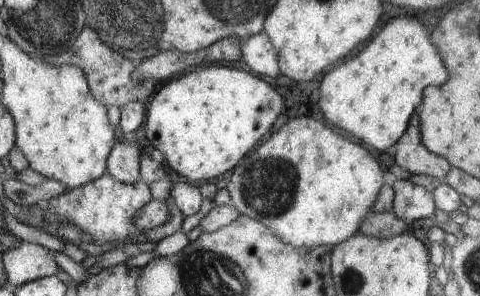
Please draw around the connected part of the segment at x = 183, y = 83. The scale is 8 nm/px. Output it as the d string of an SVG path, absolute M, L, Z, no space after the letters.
M223 65L203 67L186 76L169 80L146 104L143 124L148 144L165 155L164 163L169 168L191 181L215 179L235 169L251 150L263 142L263 137L271 133L273 123L283 109L283 99L269 83L243 69Z

